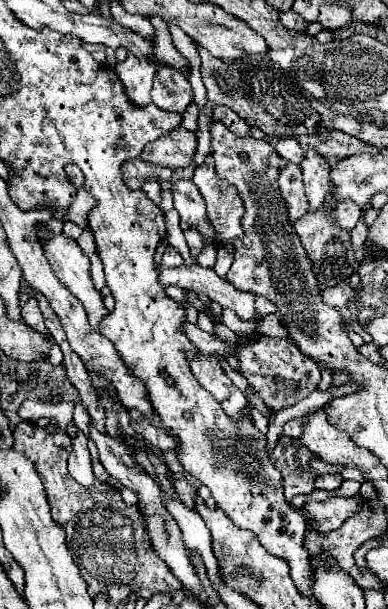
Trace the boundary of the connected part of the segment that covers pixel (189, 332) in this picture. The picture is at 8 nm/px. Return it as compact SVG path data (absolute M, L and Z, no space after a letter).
M184 322L184 332L186 332L186 336L188 338L192 338L192 342L194 342L194 346L198 348L198 350L204 350L204 352L208 352L208 354L222 354L222 356L228 356L228 352L232 350L232 352L236 352L236 348L238 346L234 346L234 348L228 348L224 342L220 342L220 340L216 340L216 338L212 338L210 334L206 334L206 332L202 332L196 324L190 324L190 322Z

